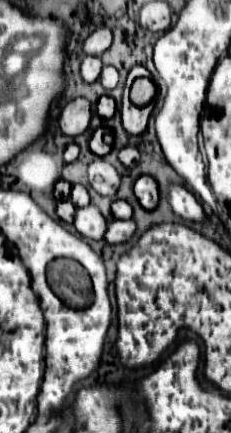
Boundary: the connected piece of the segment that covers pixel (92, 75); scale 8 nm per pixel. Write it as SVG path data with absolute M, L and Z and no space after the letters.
M86 56L84 60L82 60L82 66L80 66L80 74L82 74L82 80L84 82L96 82L98 80L98 76L100 76L100 72L102 72L102 60L100 60L100 56Z

